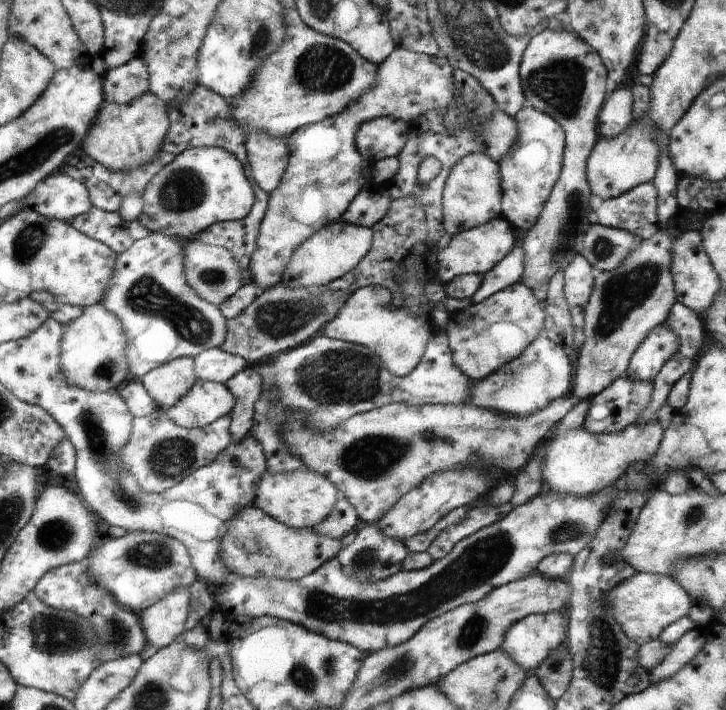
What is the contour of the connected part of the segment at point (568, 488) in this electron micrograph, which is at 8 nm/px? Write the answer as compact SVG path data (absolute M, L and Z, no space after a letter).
M656 420L643 426L638 423L616 433L593 434L585 429L577 429L554 436L546 444L543 479L550 485L551 491L560 495L584 497L602 492L613 487L631 465L650 462L658 453L664 432Z

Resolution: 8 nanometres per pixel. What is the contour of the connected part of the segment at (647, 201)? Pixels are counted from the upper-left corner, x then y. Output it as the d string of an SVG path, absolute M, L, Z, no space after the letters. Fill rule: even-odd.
M653 182L636 186L629 193L600 201L594 219L600 225L626 230L640 239L658 232L657 191Z

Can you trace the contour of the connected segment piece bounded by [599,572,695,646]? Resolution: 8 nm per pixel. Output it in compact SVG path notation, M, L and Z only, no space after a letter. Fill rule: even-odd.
M636 572L628 581L617 585L610 595L600 600L602 607L612 608L616 622L626 632L628 639L640 646L661 638L669 625L688 617L695 607L694 600L675 579L653 573Z

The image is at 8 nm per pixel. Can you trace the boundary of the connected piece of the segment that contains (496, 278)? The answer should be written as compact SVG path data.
M516 246L495 269L483 276L483 285L476 292L474 302L482 302L492 294L517 284L524 269L523 259L523 249Z

